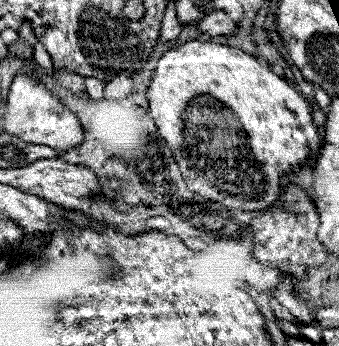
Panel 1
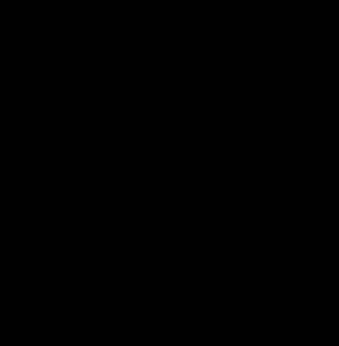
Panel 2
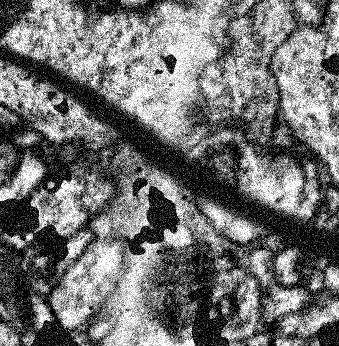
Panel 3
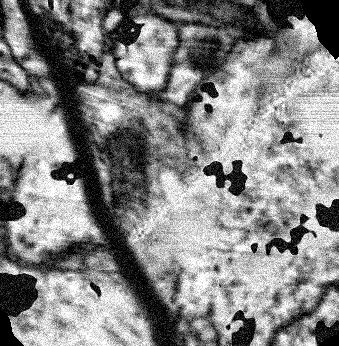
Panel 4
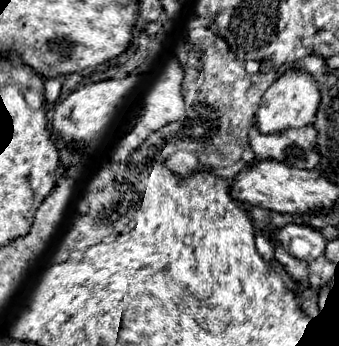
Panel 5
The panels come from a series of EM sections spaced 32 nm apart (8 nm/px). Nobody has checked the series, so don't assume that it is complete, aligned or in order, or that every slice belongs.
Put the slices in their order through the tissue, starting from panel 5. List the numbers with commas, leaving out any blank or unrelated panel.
5, 4, 3, 1

